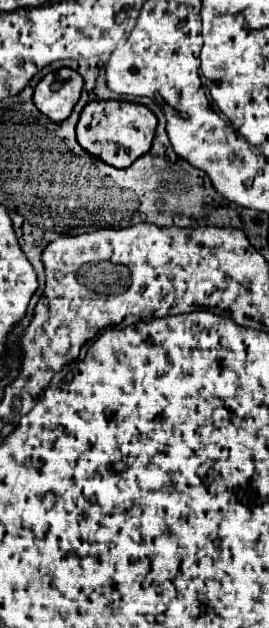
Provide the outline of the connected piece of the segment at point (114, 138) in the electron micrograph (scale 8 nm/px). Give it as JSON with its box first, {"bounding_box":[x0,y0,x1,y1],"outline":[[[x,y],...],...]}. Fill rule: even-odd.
{"bounding_box":[77,100,157,168],"outline":[[[119,100],[91,102],[81,112],[77,124],[77,140],[89,154],[99,158],[101,162],[115,168],[129,168],[139,156],[143,156],[151,148],[155,126],[157,126],[155,114],[143,104]]]}

